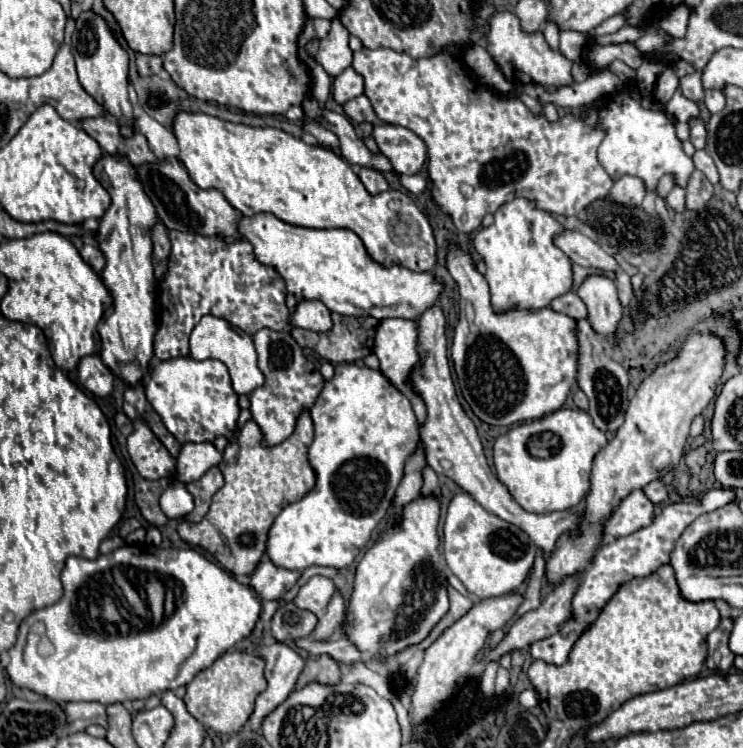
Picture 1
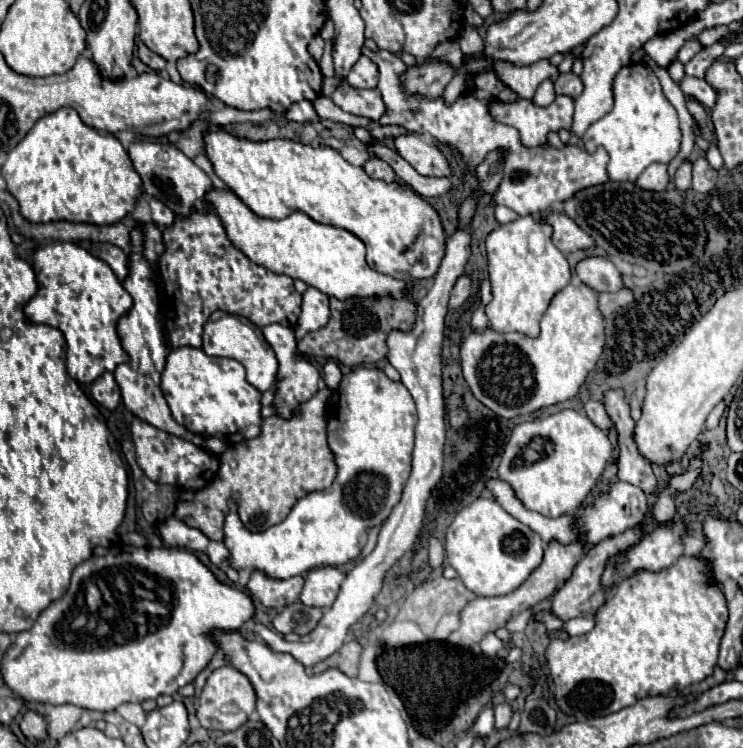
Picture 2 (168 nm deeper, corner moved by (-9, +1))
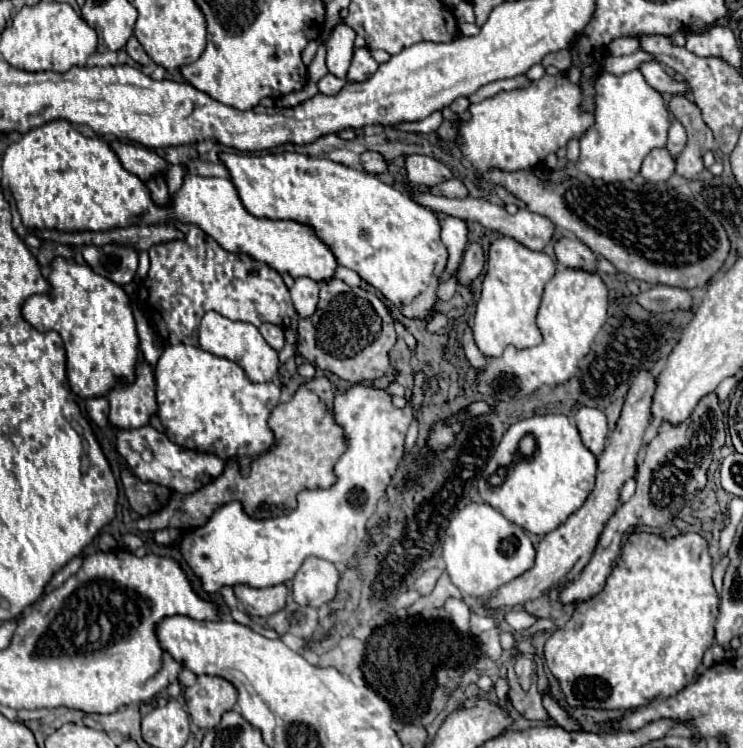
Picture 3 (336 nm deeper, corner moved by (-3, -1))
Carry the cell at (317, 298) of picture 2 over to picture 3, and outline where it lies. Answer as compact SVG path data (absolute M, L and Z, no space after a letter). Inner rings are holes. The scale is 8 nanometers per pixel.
M297 278L291 288L291 300L295 304L295 310L299 316L307 318L315 312L317 300L319 300L319 284L311 278Z

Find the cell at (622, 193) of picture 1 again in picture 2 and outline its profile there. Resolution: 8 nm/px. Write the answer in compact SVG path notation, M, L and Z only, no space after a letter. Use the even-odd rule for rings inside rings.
M651 164L649 168L643 170L643 174L637 178L635 184L639 184L639 188L643 190L651 190L651 192L661 192L667 188L669 178L667 178L667 166L665 164Z

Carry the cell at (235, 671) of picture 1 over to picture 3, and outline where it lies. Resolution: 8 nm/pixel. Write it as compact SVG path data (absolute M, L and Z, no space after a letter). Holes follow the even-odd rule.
M199 676L193 686L185 688L189 716L199 728L215 728L223 712L233 710L237 690L231 682L217 676Z

